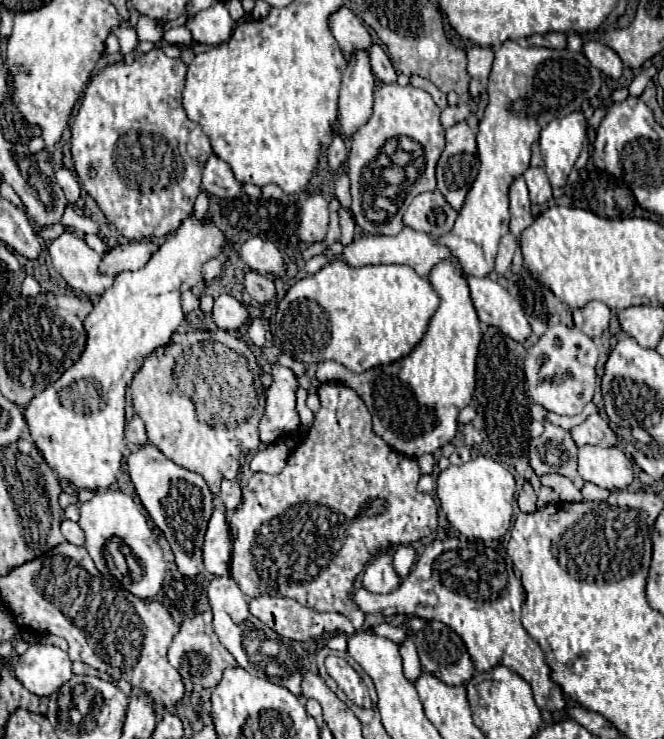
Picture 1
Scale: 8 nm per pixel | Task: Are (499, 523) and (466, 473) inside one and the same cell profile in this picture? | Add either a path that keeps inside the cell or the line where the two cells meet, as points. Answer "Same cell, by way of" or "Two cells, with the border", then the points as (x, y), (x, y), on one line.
Same cell, by way of (483, 510)

